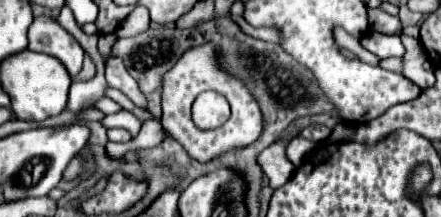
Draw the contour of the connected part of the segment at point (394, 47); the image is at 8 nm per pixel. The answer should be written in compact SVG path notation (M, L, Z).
M368 31L364 39L360 41L368 51L378 55L380 59L386 57L404 57L404 45L398 35L384 35L378 31Z

